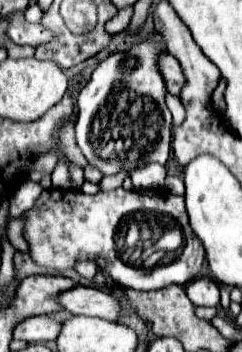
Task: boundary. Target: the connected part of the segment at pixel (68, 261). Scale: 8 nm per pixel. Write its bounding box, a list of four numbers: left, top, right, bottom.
[23,187,205,291]

